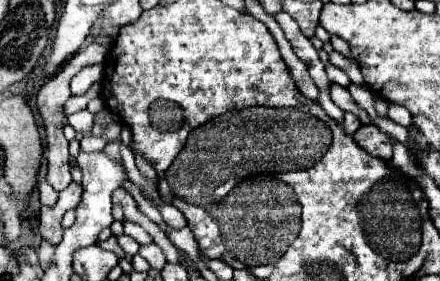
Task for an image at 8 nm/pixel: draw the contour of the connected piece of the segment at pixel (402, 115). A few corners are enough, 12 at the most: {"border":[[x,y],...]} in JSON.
{"border":[[389,104],[387,116],[409,128],[411,114],[405,106]]}

